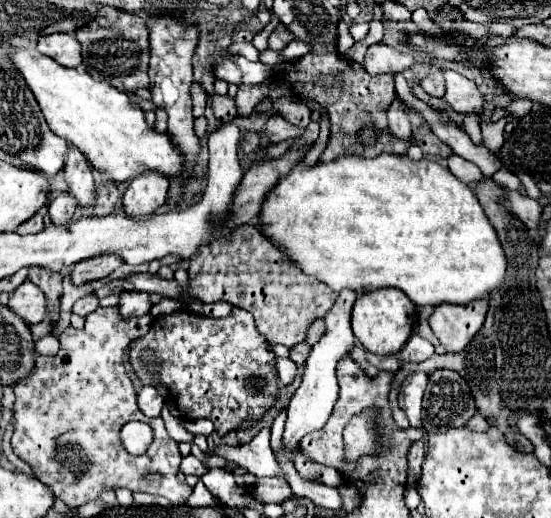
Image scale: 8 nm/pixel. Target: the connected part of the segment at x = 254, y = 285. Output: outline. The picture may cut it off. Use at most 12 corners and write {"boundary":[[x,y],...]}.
{"boundary":[[253,222],[191,258],[187,288],[137,290],[227,302],[259,334],[305,342],[337,292],[287,262]]}

